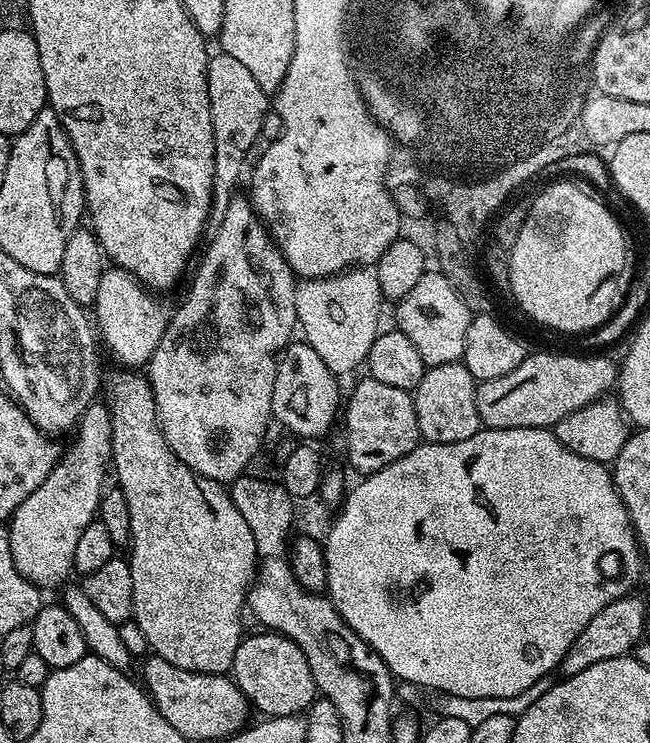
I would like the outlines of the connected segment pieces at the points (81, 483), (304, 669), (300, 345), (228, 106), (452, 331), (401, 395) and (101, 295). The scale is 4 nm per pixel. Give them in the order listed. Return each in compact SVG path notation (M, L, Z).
M93 401L83 412L74 435L74 442L69 449L63 451L59 463L47 475L46 481L18 506L7 525L11 558L14 559L15 568L32 584L46 590L60 583L63 585L69 574L73 573L75 543L99 511L100 498L103 496L106 482L104 476L108 474L112 459L112 423L108 407L103 401Z
M260 630L257 636L245 635L234 654L233 680L248 699L249 705L265 717L295 716L303 713L317 699L318 689L306 654L290 638L271 630Z
M304 340L291 341L281 352L276 363L273 401L273 419L288 430L293 437L315 440L328 433L335 418L337 421L342 392L336 382L335 373L329 370L314 348Z
M223 54L213 55L209 59L208 93L210 122L214 130L214 178L207 227L215 230L237 191L236 183L244 172L248 151L255 146L256 140L261 139L262 122L270 111L270 96L262 90L262 86L258 86L257 80L250 74L250 70L246 70L246 66L242 66L242 62Z
M439 270L424 271L422 278L418 278L418 283L410 289L410 294L399 300L395 308L395 327L406 334L410 342L414 342L418 354L422 354L425 366L433 368L463 361L466 330L474 314L468 309L458 290L454 290L454 286Z
M363 378L352 393L347 393L342 408L344 432L348 435L348 460L360 474L377 472L390 462L410 454L421 443L418 418L412 401L413 393L398 390L398 386L385 386L383 382Z
M105 267L92 311L96 314L96 328L103 347L105 344L112 351L113 358L120 363L117 365L128 370L140 370L154 354L174 311L173 305L168 305L160 296L163 295L145 288L125 268Z

